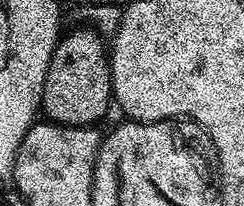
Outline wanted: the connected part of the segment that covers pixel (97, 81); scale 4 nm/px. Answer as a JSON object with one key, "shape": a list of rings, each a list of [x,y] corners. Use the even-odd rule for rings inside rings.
{"shape":[[[91,26],[79,27],[74,29],[73,32],[65,31],[58,43],[56,43],[56,49],[46,74],[40,106],[43,115],[48,115],[45,117],[53,124],[87,128],[99,125],[101,123],[99,120],[103,121],[107,117],[108,108],[114,102],[112,98],[112,66],[105,37]]]}

